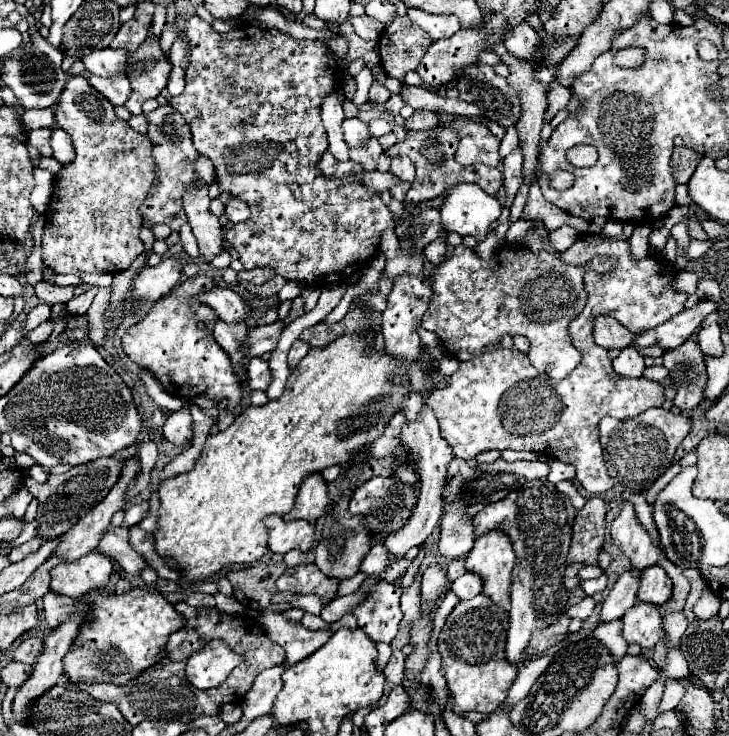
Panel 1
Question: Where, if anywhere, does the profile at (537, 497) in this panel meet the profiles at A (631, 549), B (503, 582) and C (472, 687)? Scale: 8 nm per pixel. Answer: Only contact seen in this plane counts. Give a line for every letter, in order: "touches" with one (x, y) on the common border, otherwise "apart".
A: apart
B: touches (514, 563)
C: touches (505, 644)

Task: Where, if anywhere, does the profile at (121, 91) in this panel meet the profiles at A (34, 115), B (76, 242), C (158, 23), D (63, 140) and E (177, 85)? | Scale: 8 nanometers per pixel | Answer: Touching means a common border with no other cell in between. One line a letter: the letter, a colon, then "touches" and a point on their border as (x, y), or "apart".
A: apart
B: touches (99, 92)
C: apart
D: apart
E: apart

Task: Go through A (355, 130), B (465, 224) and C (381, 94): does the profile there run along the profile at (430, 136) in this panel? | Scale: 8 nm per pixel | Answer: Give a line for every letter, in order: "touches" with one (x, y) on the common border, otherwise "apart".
A: apart
B: touches (477, 185)
C: apart

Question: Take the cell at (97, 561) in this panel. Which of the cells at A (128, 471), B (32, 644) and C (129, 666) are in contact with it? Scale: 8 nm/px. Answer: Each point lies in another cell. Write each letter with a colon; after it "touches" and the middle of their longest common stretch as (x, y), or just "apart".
A: touches (79, 558)
B: apart
C: touches (97, 592)

